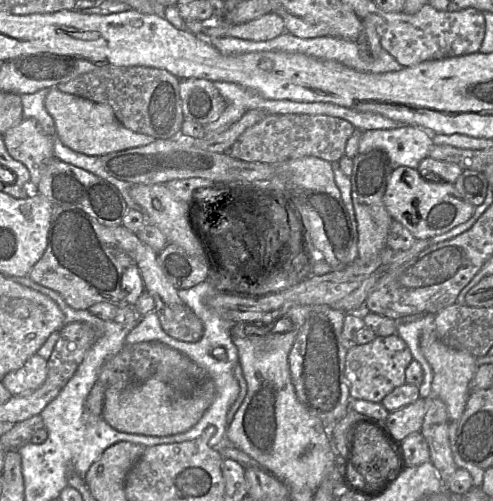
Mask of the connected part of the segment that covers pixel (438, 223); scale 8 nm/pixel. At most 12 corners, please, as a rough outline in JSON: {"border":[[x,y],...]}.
{"border":[[392,171],[384,205],[417,240],[466,222],[475,206],[453,183]]}

